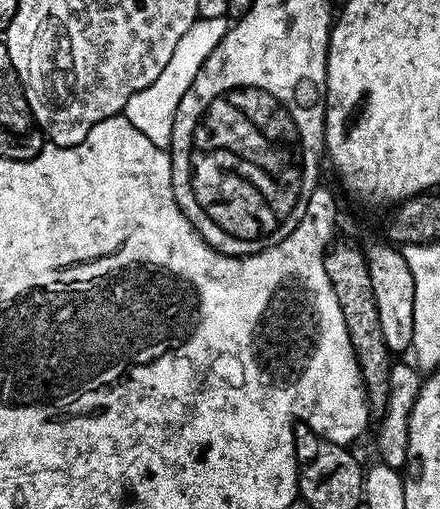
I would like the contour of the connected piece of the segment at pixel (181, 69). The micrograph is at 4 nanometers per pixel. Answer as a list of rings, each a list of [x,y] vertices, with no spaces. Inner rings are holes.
[[[227,16],[221,18],[200,18],[195,21],[189,30],[185,30],[185,35],[181,37],[181,42],[177,42],[177,50],[173,50],[173,58],[169,58],[169,66],[157,74],[157,82],[145,86],[145,90],[137,90],[133,98],[123,107],[122,115],[126,116],[153,146],[158,148],[170,149],[171,135],[173,134],[173,122],[177,114],[177,106],[181,106],[181,98],[185,98],[185,90],[193,86],[193,78],[197,78],[197,70],[213,54],[213,50],[225,38],[229,20]]]

